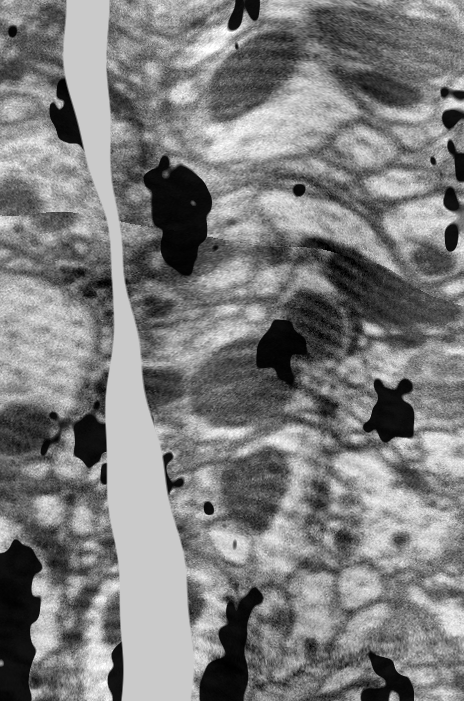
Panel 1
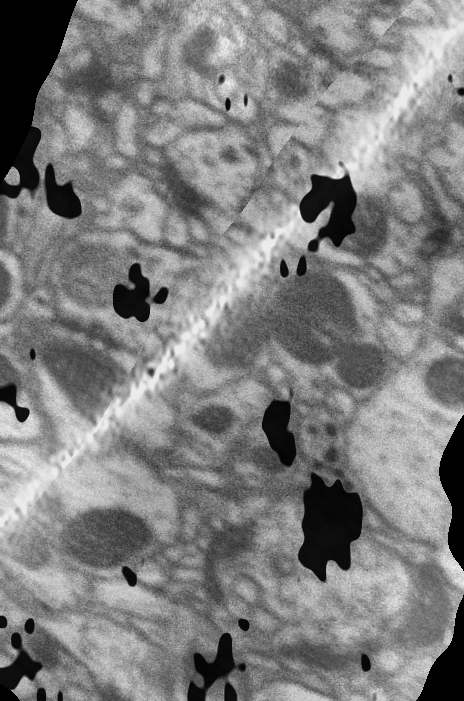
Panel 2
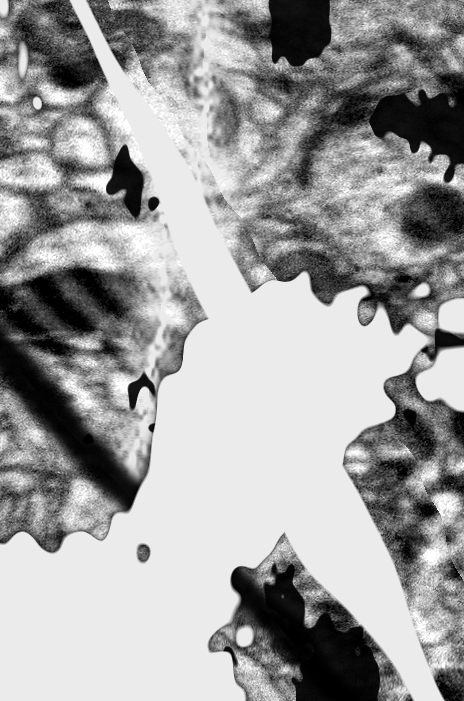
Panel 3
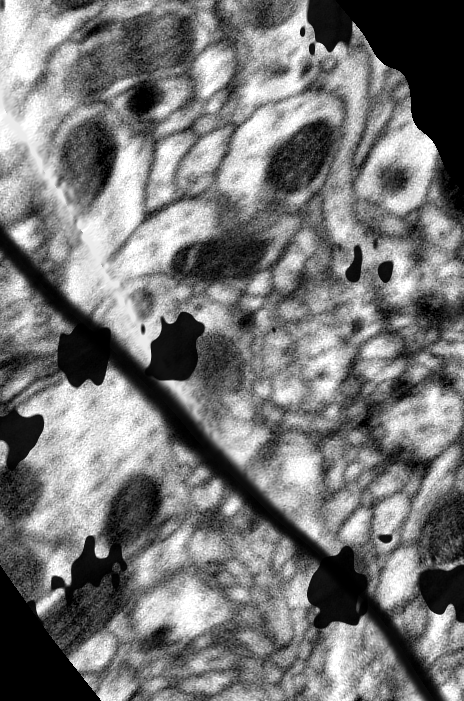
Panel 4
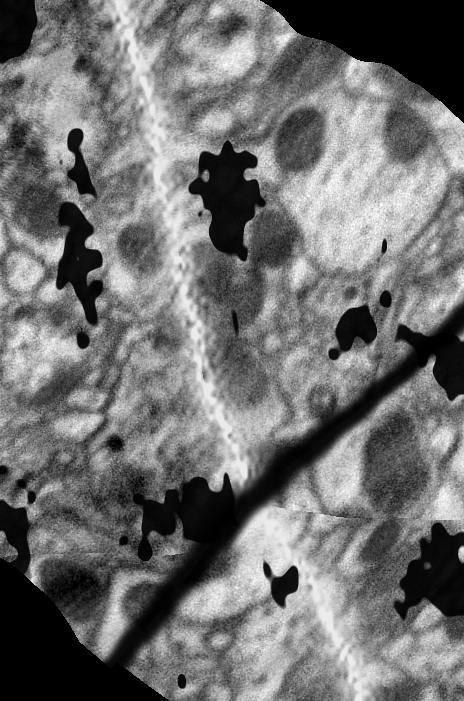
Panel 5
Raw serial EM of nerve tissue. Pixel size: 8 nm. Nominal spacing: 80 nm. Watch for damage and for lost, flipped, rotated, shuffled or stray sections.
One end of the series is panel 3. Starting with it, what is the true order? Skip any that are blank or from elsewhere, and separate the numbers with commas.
3, 1, 2, 5, 4

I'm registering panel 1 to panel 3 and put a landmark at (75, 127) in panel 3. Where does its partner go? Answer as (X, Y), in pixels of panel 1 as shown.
(385, 138)

